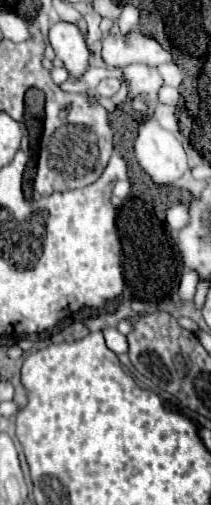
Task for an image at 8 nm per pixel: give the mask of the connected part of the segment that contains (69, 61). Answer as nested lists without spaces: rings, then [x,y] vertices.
[[[57,20],[51,24],[49,42],[55,50],[55,56],[63,60],[63,66],[69,72],[69,80],[79,80],[89,68],[89,52],[79,28],[69,22]]]

